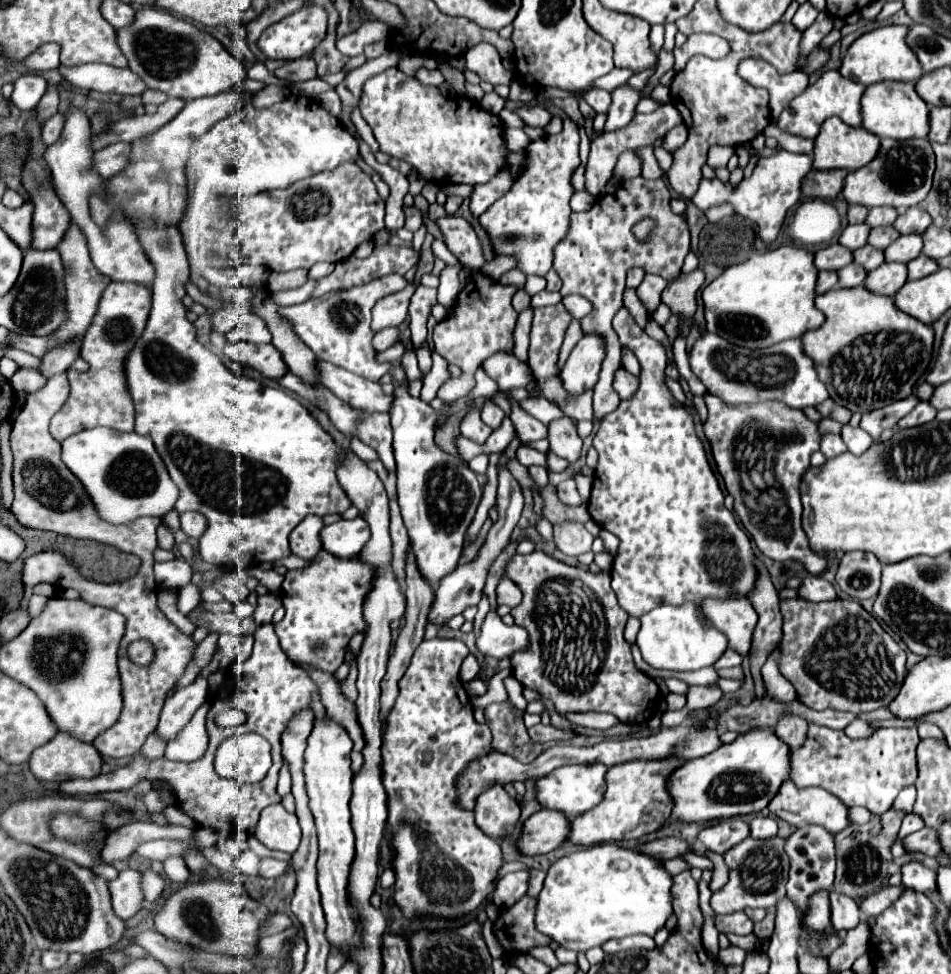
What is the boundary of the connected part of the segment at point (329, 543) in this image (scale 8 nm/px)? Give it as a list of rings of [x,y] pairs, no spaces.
[[[340,519],[332,525],[324,525],[320,531],[322,547],[336,557],[354,557],[362,551],[370,539],[370,527],[366,519]]]

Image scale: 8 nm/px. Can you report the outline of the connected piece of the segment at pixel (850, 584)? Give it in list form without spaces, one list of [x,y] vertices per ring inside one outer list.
[[[864,551],[844,553],[836,571],[836,587],[842,595],[856,601],[876,597],[880,587],[880,571],[882,565],[874,555]]]

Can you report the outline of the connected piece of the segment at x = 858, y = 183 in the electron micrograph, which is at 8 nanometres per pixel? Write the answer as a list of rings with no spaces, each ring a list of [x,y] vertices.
[[[882,139],[880,151],[874,161],[864,165],[862,169],[850,171],[844,181],[844,197],[848,203],[858,203],[866,207],[890,205],[896,209],[906,209],[918,205],[926,199],[934,173],[934,151],[928,139]]]

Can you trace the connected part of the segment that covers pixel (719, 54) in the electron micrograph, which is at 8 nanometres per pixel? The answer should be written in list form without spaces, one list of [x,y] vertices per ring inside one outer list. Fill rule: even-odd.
[[[694,33],[688,37],[688,41],[682,47],[674,49],[674,71],[682,71],[684,65],[688,63],[690,57],[694,55],[706,55],[710,59],[722,59],[726,53],[730,51],[728,43],[724,39],[720,39],[718,35],[710,35],[710,33]]]

